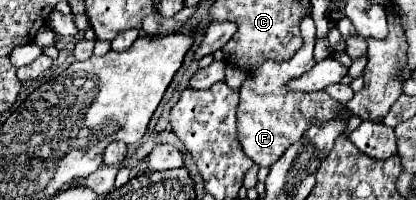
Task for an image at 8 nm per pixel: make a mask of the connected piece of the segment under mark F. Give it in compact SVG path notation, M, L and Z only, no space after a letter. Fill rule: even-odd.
M304 16L300 22L304 46L286 62L266 62L256 72L247 76L244 86L239 88L239 104L237 110L237 134L240 134L240 144L244 152L258 164L258 166L272 166L284 150L296 142L304 132L312 118L318 122L330 118L334 110L340 110L342 104L334 102L326 92L288 92L284 84L290 78L298 78L314 66L312 50L316 44L316 26L312 16ZM258 90L258 92L252 92ZM268 90L268 96L266 96Z

